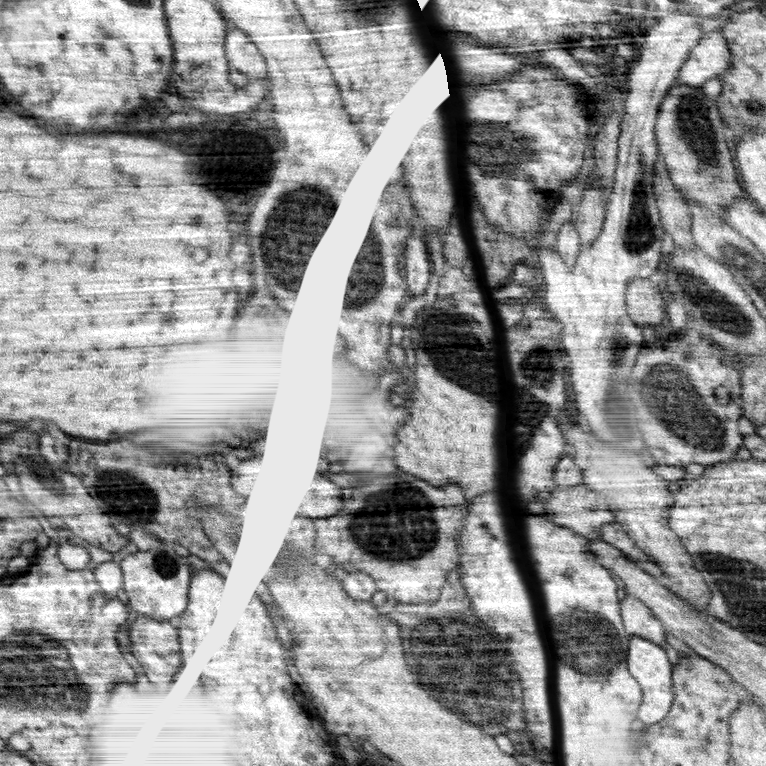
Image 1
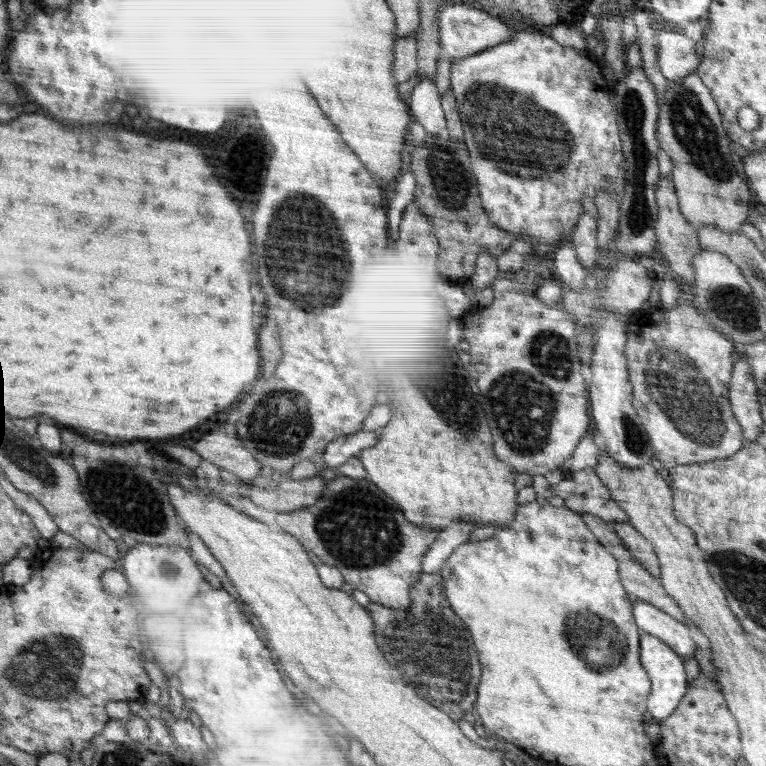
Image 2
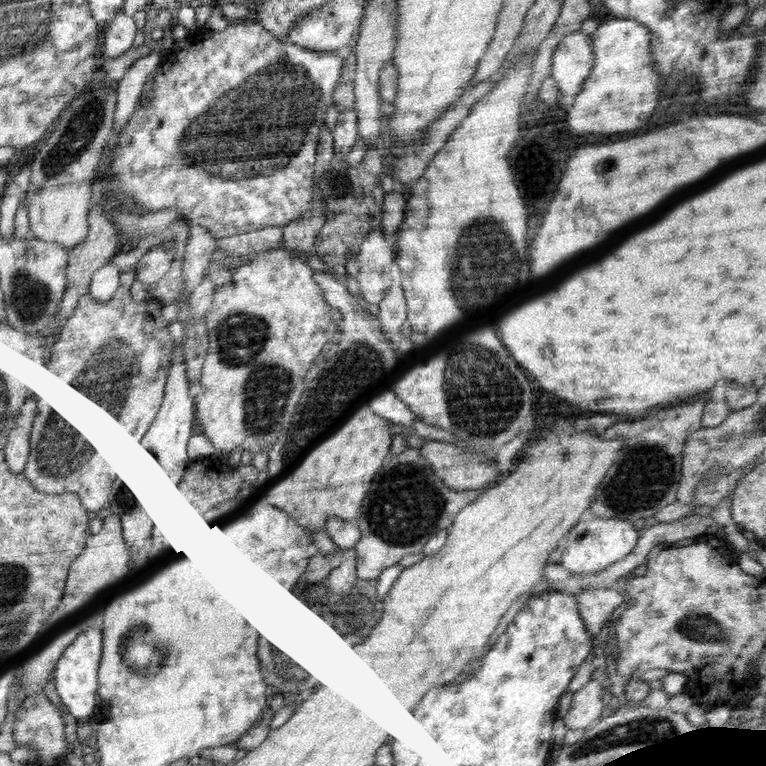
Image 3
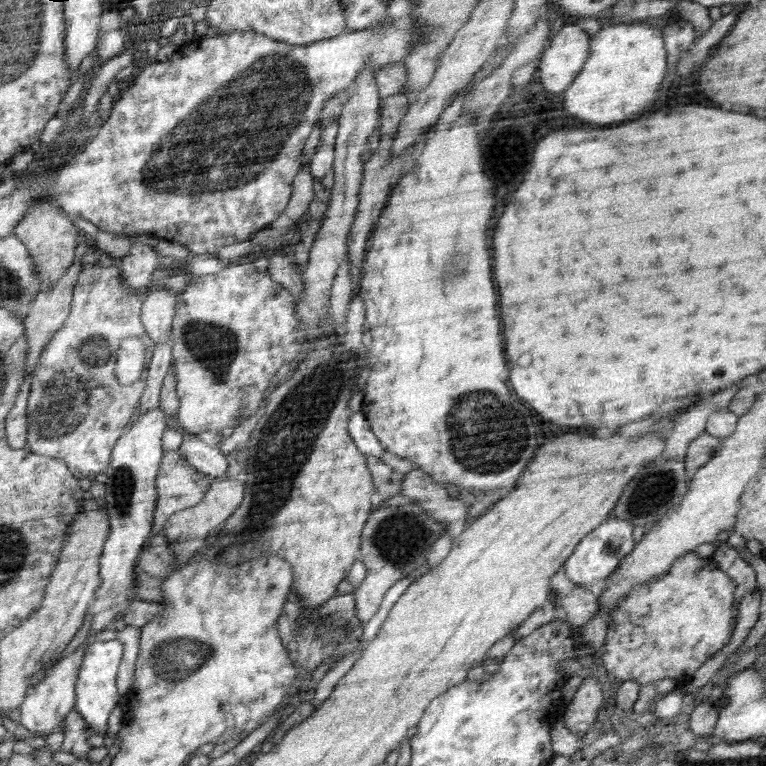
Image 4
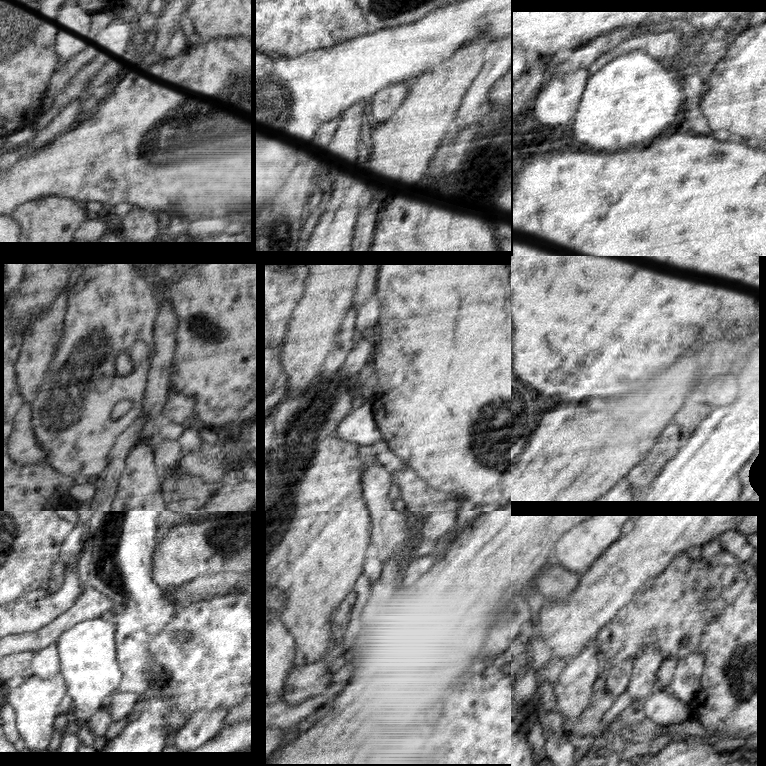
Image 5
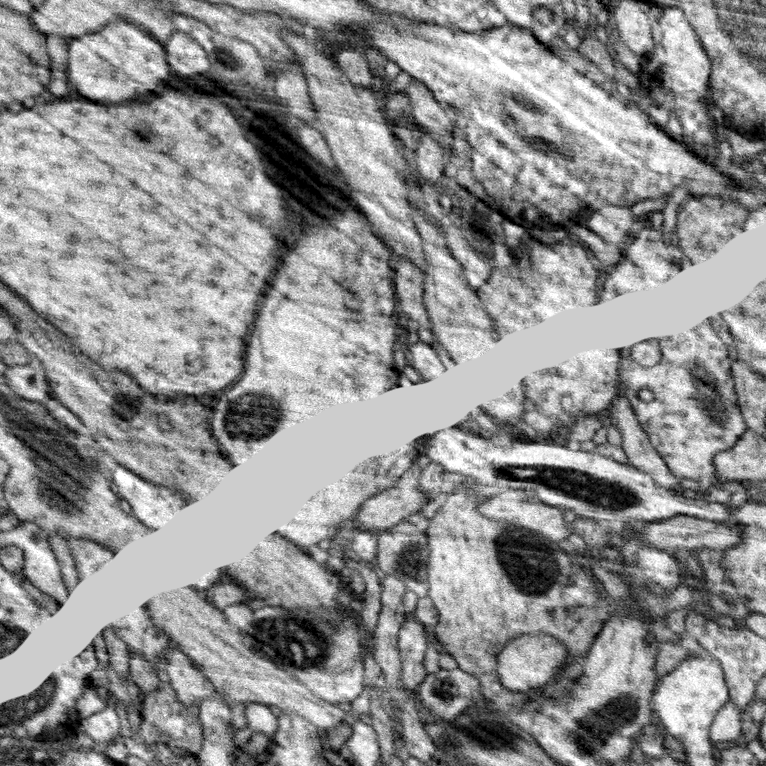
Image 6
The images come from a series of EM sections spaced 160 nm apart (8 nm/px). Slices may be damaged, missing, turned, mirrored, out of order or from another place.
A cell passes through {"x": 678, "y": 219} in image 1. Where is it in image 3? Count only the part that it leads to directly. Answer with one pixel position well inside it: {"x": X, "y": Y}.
{"x": 102, "y": 242}

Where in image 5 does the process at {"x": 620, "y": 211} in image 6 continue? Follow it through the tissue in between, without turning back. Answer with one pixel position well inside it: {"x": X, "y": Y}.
{"x": 142, "y": 227}

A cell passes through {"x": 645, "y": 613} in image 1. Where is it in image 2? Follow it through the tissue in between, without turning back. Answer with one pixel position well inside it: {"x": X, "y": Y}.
{"x": 650, "y": 619}

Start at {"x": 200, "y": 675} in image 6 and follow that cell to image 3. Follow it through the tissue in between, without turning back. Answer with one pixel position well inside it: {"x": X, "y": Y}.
{"x": 586, "y": 709}

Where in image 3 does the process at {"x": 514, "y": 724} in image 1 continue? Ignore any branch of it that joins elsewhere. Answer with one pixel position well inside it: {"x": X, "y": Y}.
{"x": 330, "y": 605}

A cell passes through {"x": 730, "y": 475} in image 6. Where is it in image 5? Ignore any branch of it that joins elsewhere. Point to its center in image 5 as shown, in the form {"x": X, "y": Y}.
{"x": 24, "y": 449}

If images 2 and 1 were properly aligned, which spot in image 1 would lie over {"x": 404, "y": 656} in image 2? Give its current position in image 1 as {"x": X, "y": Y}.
{"x": 438, "y": 661}

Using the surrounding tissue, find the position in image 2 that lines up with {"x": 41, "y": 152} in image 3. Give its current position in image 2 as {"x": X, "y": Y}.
{"x": 740, "y": 167}

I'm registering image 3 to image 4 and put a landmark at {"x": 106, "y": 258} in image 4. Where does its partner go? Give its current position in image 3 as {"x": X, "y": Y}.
{"x": 120, "y": 252}

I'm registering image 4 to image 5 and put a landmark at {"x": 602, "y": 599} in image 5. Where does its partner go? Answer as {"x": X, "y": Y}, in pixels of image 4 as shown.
{"x": 609, "y": 601}

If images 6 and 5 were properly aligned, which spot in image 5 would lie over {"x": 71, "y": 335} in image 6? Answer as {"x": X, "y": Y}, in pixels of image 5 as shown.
{"x": 681, "y": 330}

